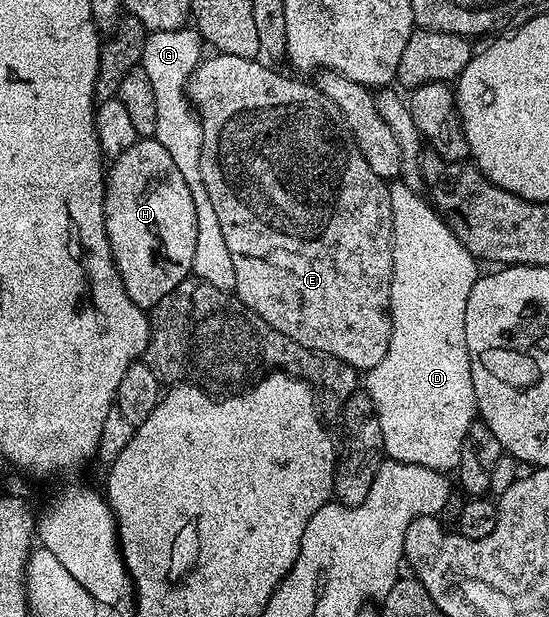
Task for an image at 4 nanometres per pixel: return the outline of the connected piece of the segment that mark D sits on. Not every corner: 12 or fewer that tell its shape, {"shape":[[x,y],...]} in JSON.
{"shape":[[395,181],[387,459],[451,473],[477,419],[475,256]]}

